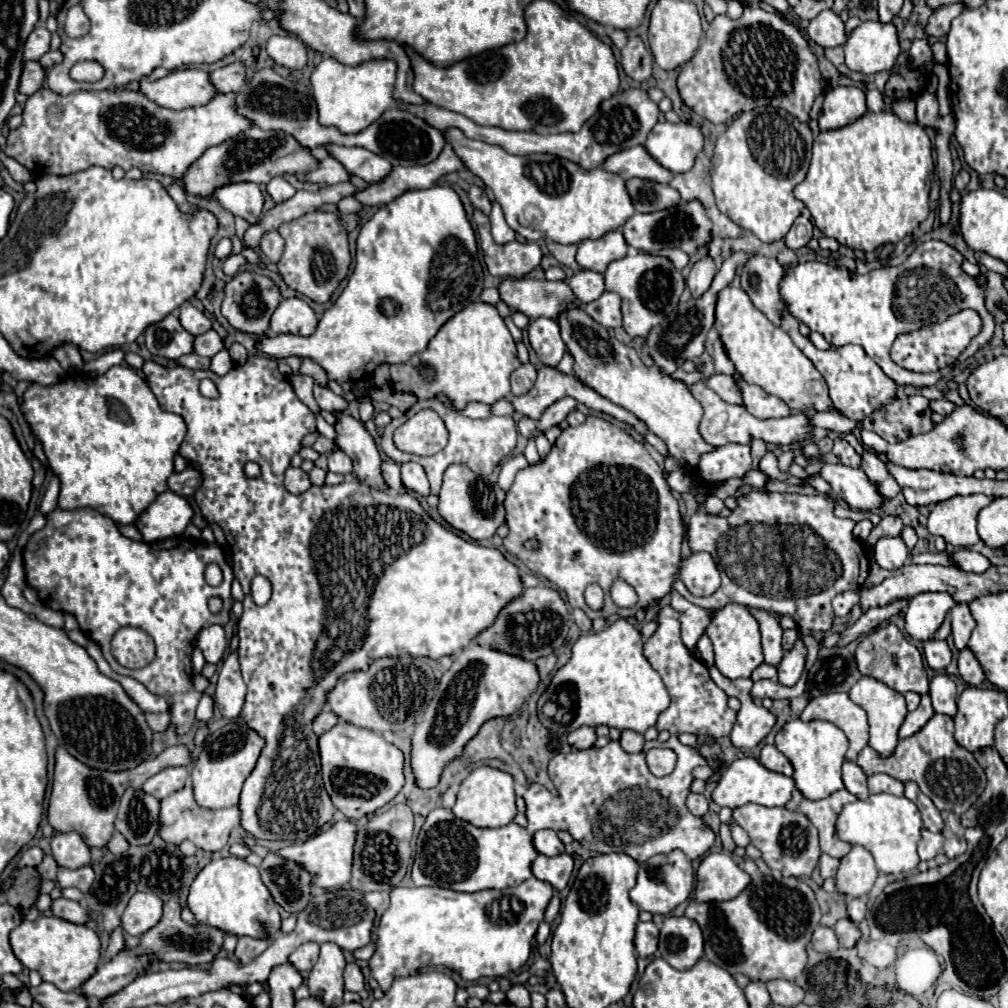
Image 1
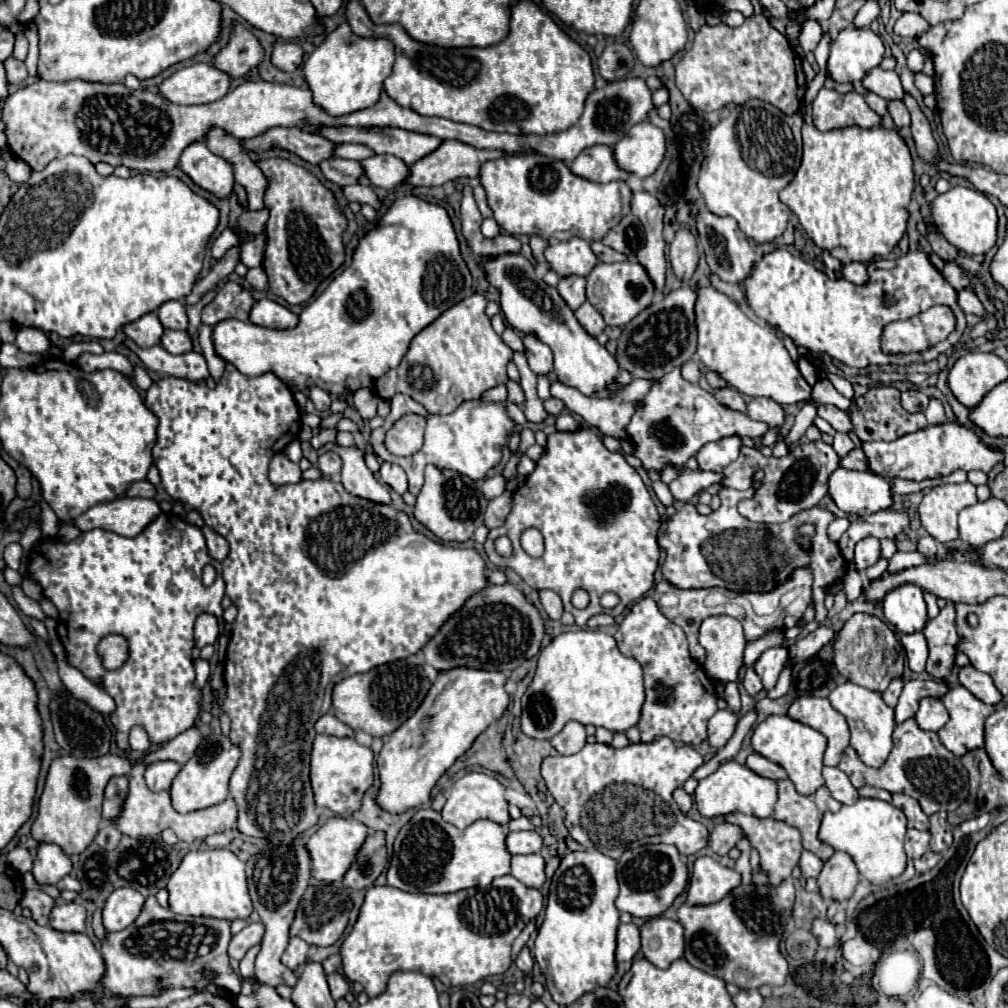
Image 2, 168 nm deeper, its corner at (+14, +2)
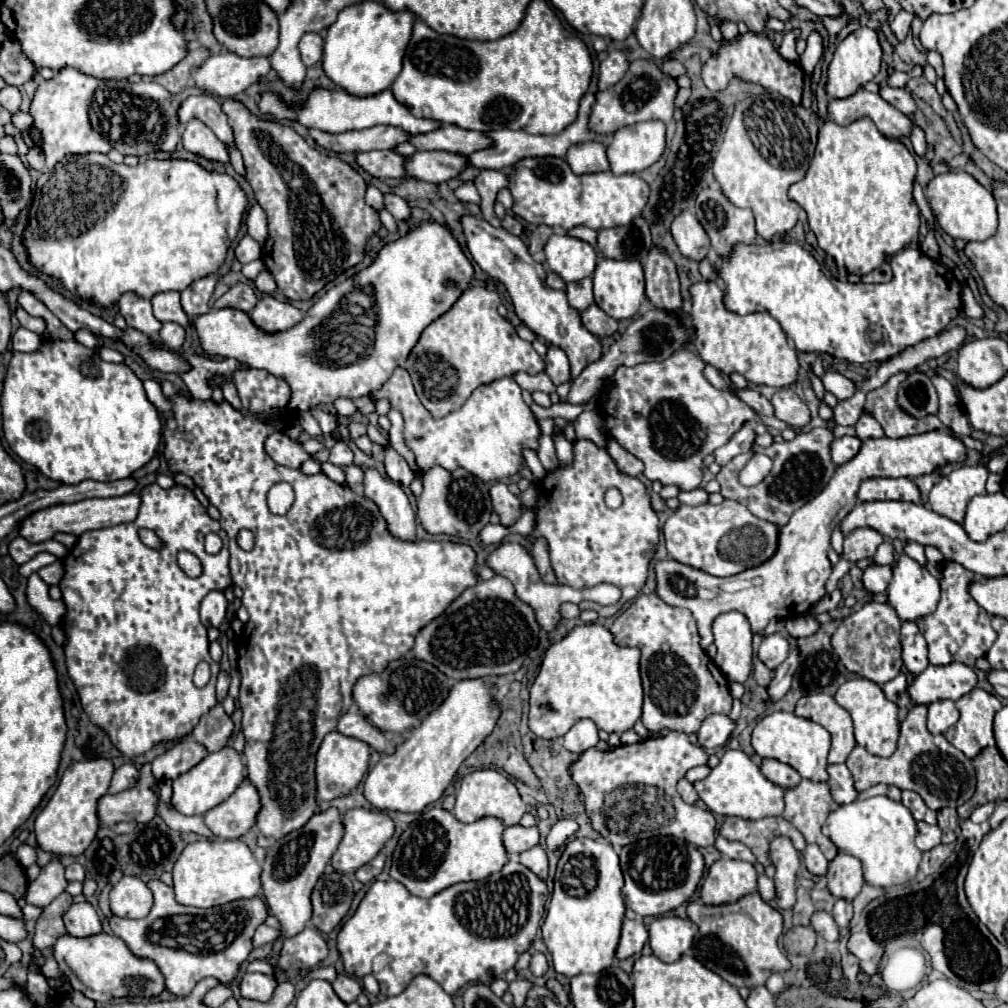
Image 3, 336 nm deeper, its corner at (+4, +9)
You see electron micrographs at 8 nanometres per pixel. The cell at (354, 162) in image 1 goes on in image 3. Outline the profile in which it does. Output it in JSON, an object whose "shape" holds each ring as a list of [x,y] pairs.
{"shape":[[[418,152],[408,156],[406,172],[416,180],[442,184],[458,178],[468,168],[468,156],[452,152]]]}

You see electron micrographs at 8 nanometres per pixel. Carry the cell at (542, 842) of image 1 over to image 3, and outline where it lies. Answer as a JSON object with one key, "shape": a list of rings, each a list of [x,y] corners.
{"shape":[[[508,826],[502,834],[502,842],[508,854],[520,854],[524,850],[530,850],[540,840],[540,834],[536,828],[524,828],[524,826]]]}

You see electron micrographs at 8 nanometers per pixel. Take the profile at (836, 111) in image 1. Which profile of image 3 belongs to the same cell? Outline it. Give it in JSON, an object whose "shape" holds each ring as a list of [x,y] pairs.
{"shape":[[[860,88],[856,94],[832,100],[828,106],[828,118],[840,126],[848,126],[860,118],[870,118],[882,136],[890,140],[900,140],[902,136],[912,134],[912,120],[888,104],[880,94],[872,94]]]}

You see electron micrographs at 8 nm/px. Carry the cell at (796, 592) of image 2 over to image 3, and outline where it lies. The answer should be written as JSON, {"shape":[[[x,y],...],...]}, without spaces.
{"shape":[[[940,430],[940,432],[926,432],[926,434],[916,434],[916,436],[906,436],[906,438],[870,438],[864,440],[860,446],[860,452],[844,462],[842,466],[834,468],[834,474],[830,478],[830,482],[822,488],[820,494],[816,494],[810,502],[806,502],[800,510],[796,510],[790,518],[790,522],[786,526],[782,526],[778,530],[778,546],[776,552],[770,560],[766,560],[764,564],[756,566],[756,568],[748,568],[740,574],[734,574],[730,578],[716,578],[710,576],[708,572],[696,570],[688,564],[682,564],[678,560],[660,560],[654,566],[656,572],[656,594],[668,604],[668,606],[680,606],[680,608],[688,608],[698,624],[698,634],[700,634],[700,646],[708,648],[712,644],[712,622],[716,616],[730,612],[730,610],[738,610],[742,614],[746,614],[752,632],[762,632],[770,620],[774,618],[794,618],[798,614],[806,614],[810,610],[812,604],[816,604],[824,594],[826,594],[826,580],[830,578],[832,572],[832,562],[828,560],[828,550],[830,550],[830,534],[832,530],[838,526],[838,522],[856,506],[856,494],[858,488],[862,484],[862,480],[868,478],[916,478],[922,474],[930,474],[936,468],[948,464],[948,462],[960,462],[966,458],[966,446],[950,436],[950,432]]]}

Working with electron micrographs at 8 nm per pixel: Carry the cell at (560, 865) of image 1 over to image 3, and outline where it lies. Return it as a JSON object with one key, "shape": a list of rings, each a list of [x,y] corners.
{"shape":[[[534,846],[534,848],[526,850],[526,852],[522,852],[520,862],[524,866],[528,866],[538,878],[546,880],[546,876],[548,876],[548,858],[546,858],[546,852],[540,846]]]}

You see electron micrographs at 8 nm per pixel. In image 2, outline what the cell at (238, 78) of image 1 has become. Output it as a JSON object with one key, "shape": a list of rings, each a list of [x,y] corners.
{"shape":[[[242,25],[234,27],[232,41],[216,55],[214,67],[226,73],[230,79],[246,75],[252,67],[256,67],[264,57],[264,49],[258,39],[244,29]]]}

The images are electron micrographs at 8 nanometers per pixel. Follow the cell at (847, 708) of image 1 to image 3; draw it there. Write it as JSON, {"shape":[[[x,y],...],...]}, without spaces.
{"shape":[[[810,694],[798,700],[796,716],[808,718],[820,726],[824,726],[832,736],[832,748],[828,754],[828,764],[838,764],[848,758],[852,748],[856,746],[852,718],[844,708],[836,704],[836,700],[828,694]]]}

